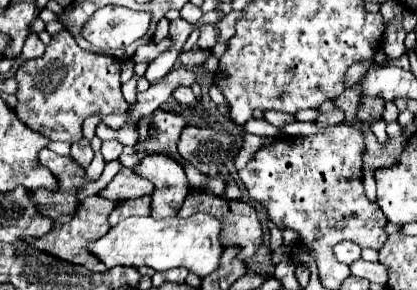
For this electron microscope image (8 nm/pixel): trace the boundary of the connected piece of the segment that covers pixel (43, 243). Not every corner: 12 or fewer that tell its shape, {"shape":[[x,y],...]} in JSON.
{"shape":[[87,196],[75,218],[31,246],[91,272],[107,272],[87,244],[109,232],[117,200]]}

